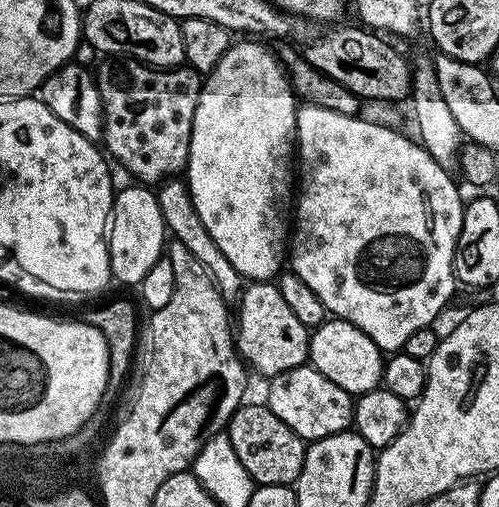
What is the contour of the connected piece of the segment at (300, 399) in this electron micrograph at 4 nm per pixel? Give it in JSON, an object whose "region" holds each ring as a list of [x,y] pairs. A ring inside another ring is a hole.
{"region":[[[307,363],[292,371],[284,371],[280,375],[269,378],[270,390],[264,397],[265,404],[277,417],[284,419],[296,435],[309,443],[319,441],[322,437],[345,433],[351,428],[354,420],[355,398],[344,387],[336,387],[332,379],[328,379],[319,369]]]}

